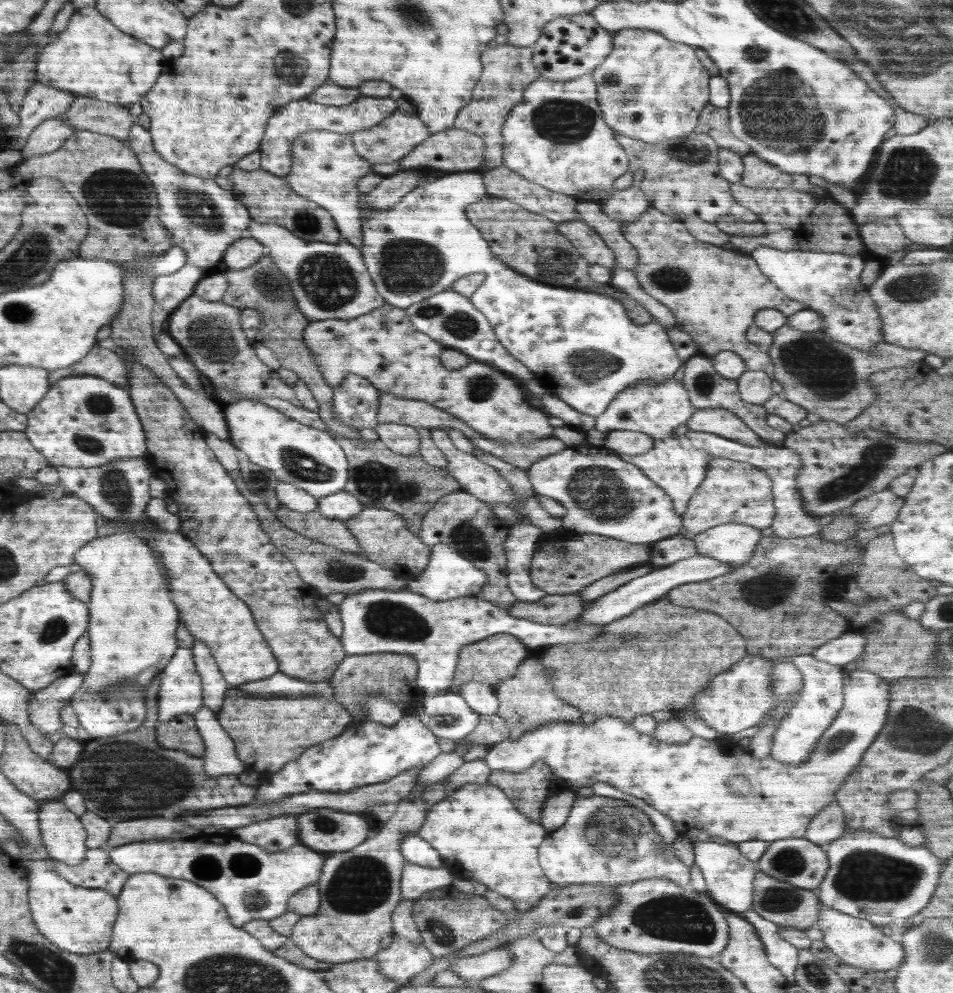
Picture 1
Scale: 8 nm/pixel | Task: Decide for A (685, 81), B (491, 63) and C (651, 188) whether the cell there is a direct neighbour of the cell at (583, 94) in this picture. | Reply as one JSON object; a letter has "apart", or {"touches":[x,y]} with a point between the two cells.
{"A":{"touches":[599,106]},"B":{"touches":[507,117]},"C":{"touches":[627,158]}}

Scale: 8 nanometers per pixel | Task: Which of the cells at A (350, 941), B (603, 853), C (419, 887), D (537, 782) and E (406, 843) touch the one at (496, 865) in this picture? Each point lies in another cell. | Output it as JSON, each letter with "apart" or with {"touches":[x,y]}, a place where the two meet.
{"A":{"touches":[422,823]},"B":{"touches":[539,862]},"C":{"touches":[448,870]},"D":{"touches":[513,802]},"E":{"touches":[431,847]}}

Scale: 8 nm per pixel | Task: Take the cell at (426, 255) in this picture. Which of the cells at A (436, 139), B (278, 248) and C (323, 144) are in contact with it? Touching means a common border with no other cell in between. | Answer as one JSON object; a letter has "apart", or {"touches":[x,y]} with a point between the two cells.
{"A":{"touches":[459,172]},"B":{"touches":[371,278]},"C":{"touches":[361,230]}}

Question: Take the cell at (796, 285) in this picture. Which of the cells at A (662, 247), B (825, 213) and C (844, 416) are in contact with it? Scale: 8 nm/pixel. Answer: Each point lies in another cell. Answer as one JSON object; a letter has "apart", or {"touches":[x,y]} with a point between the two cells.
{"A":{"touches":[775,284]},"B":{"touches":[846,253]},"C":{"touches":[848,345]}}

